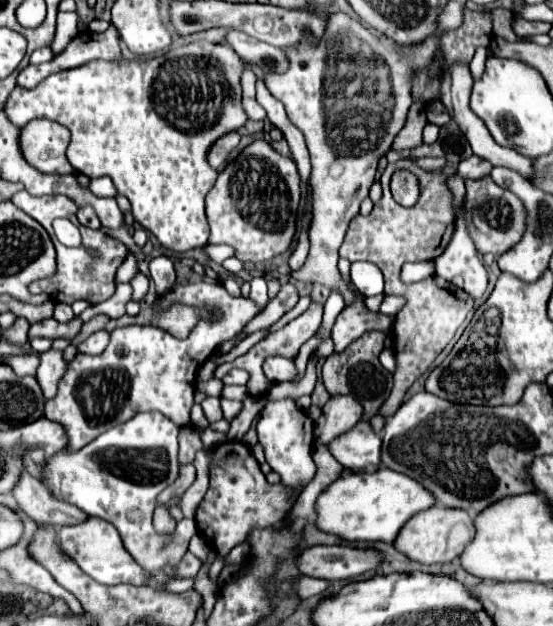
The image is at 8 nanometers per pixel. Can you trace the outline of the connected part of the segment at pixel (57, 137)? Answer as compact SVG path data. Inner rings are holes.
M33 119L21 129L21 153L41 173L77 173L65 157L67 143L69 131L49 119Z

